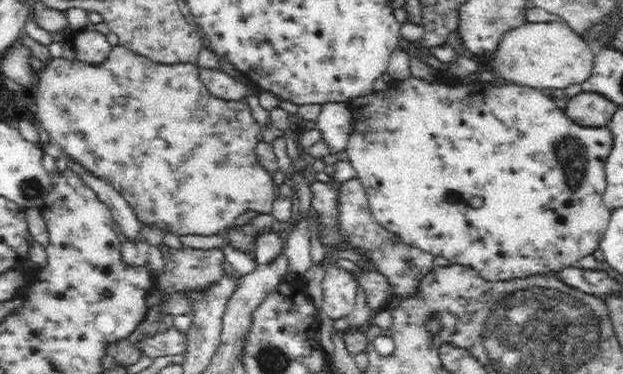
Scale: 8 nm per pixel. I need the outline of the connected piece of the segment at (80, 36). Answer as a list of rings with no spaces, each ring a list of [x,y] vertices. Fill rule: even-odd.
[[[95,29],[76,31],[70,41],[75,50],[75,57],[88,64],[99,64],[105,61],[112,50],[107,36]]]

